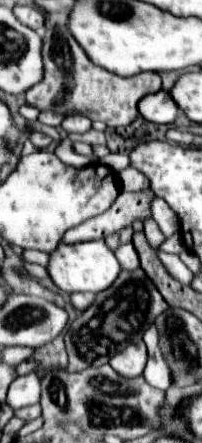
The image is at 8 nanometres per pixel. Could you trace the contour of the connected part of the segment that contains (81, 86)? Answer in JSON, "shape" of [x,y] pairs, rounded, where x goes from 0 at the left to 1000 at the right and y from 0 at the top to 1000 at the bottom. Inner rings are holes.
{"shape":[[[327,56],[238,61],[218,84],[218,147],[228,174],[168,201],[129,205],[129,233],[198,251],[277,255],[386,255],[446,273],[505,273],[535,287],[624,287],[683,264],[683,228],[743,210],[802,201],[782,165],[683,165],[663,174],[594,174],[505,151],[475,151],[416,120],[416,111],[347,84]]]}

